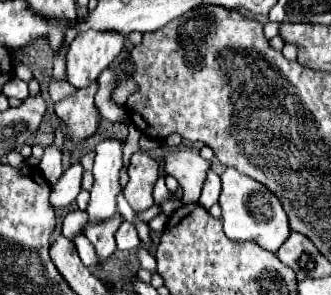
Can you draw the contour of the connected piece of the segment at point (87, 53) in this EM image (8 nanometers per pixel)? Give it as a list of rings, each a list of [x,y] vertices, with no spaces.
[[[81,32],[67,52],[67,82],[75,88],[87,88],[109,68],[125,48],[125,36],[119,32]]]

